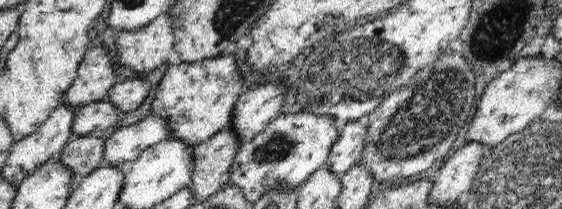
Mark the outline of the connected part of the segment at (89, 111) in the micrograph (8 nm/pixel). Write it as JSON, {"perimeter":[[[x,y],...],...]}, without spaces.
{"perimeter":[[[102,99],[76,109],[76,119],[72,125],[74,136],[83,136],[117,126],[124,111],[110,100]]]}

